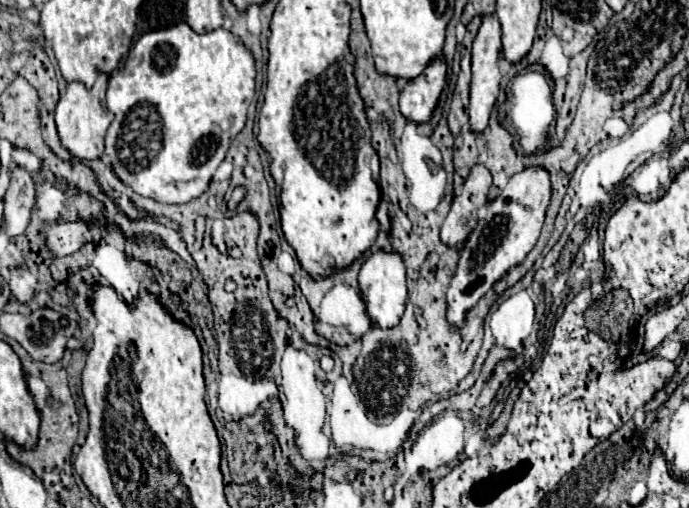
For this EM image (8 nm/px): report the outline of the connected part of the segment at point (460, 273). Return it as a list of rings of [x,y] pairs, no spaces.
[[[530,167],[516,173],[504,187],[504,191],[486,207],[486,211],[482,211],[478,225],[462,247],[458,269],[446,291],[446,319],[452,329],[460,329],[464,325],[466,313],[494,287],[496,281],[500,281],[512,267],[520,265],[536,245],[536,239],[544,225],[544,213],[550,195],[552,185],[548,171],[542,167]]]

